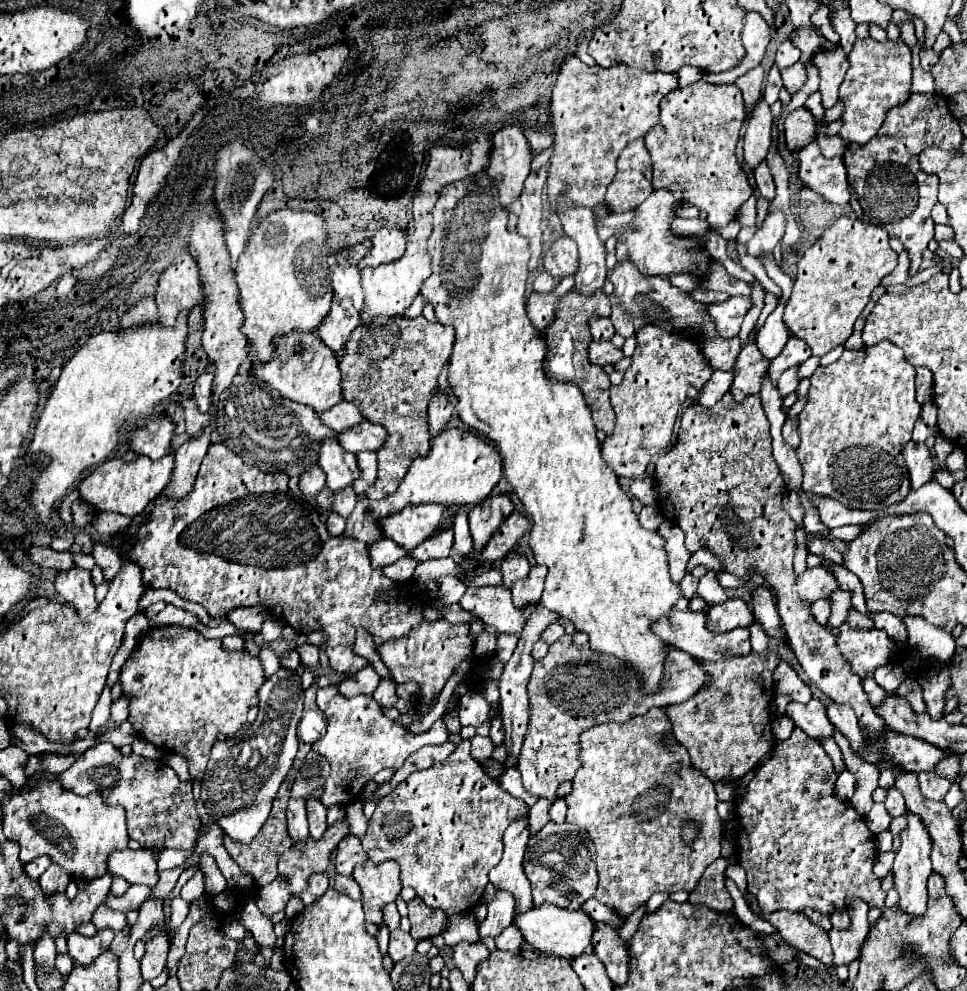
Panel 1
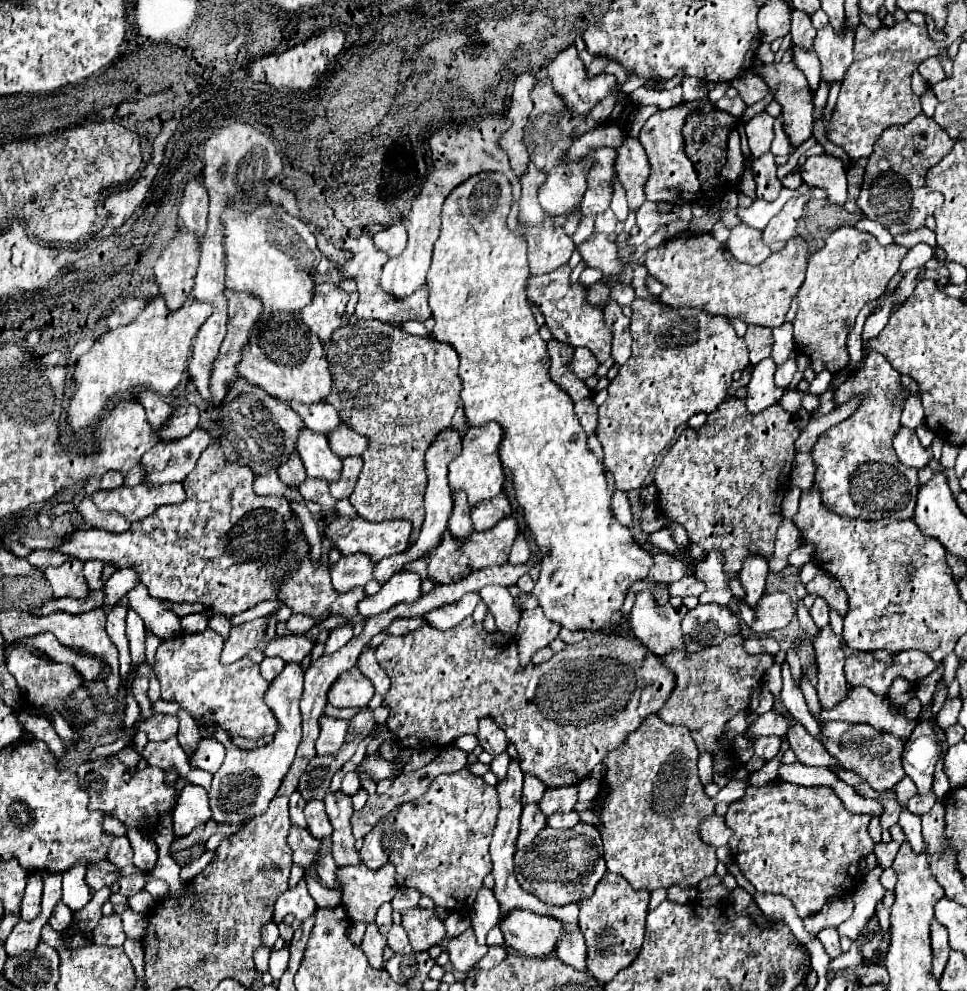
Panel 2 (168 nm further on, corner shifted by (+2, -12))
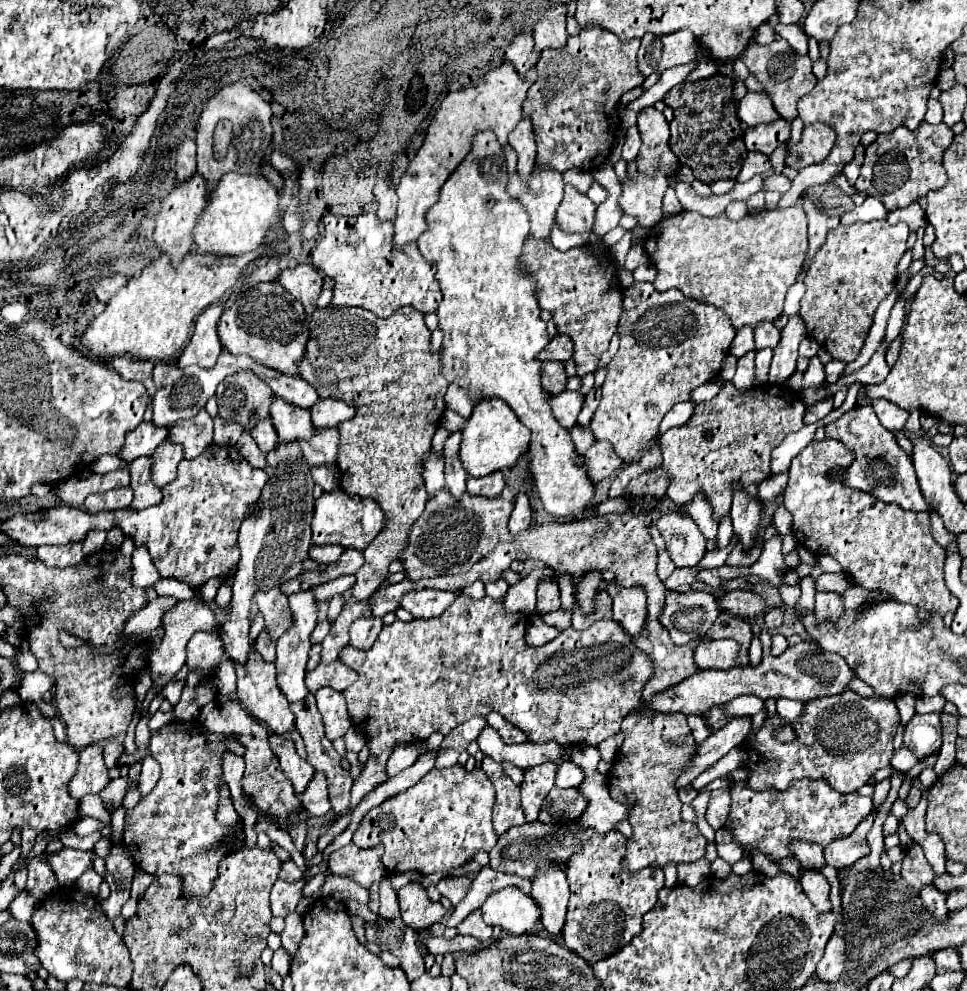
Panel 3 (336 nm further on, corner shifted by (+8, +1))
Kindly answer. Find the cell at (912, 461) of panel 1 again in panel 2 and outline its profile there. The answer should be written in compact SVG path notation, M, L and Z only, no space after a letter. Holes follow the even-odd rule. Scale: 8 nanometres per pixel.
M902 427L898 431L898 437L894 437L894 449L902 465L914 467L914 469L924 469L928 465L928 453L920 445L918 437L914 431Z

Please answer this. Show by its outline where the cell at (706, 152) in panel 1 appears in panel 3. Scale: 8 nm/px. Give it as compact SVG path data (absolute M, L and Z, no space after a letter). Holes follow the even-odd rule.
M642 108L638 112L638 130L642 148L638 154L638 170L652 176L664 172L672 176L678 170L678 160L670 150L670 124L656 108Z

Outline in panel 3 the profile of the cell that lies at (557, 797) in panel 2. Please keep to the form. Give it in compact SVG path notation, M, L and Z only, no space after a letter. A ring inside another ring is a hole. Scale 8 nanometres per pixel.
M574 762L560 764L560 772L556 776L556 786L558 788L580 786L582 782L584 782L584 770L578 764L574 764Z

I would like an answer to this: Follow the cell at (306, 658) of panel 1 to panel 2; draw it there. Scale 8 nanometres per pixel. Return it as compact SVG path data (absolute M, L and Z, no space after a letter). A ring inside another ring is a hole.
M284 635L274 637L264 653L268 657L280 657L286 663L302 663L302 659L312 651L312 647L314 643L304 635Z

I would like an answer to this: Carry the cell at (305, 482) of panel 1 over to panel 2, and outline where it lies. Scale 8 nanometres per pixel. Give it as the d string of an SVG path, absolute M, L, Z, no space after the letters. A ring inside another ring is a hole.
M298 455L290 457L284 465L280 465L278 467L278 475L280 475L280 479L282 479L284 485L294 487L294 489L298 489L298 485L302 485L306 481L306 477L308 477L306 469L304 469L304 465L302 465L302 461L300 461Z

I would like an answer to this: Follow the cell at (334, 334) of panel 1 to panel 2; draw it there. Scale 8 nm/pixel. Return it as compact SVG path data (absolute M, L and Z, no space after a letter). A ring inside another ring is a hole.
M318 283L314 289L314 301L302 311L302 321L310 327L310 331L320 339L320 343L328 343L336 329L350 323L346 315L348 293L334 283Z

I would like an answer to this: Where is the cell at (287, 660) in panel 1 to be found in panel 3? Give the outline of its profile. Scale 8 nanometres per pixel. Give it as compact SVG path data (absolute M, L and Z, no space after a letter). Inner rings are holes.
M262 630L258 634L258 638L254 642L254 648L256 648L256 652L262 654L264 660L268 660L268 662L274 662L276 660L276 642L268 636L266 630Z

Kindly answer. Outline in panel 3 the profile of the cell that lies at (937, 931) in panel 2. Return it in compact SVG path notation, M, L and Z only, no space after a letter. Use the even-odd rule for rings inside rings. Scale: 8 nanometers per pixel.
M926 884L920 890L920 896L922 896L922 902L924 902L926 910L934 916L934 920L944 920L944 912L948 912L946 894L940 892L934 884Z

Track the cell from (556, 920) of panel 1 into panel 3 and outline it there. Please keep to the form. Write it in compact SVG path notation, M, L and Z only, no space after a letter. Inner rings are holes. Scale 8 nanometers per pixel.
M514 886L488 894L480 912L486 924L500 926L508 934L530 932L540 920L538 904Z

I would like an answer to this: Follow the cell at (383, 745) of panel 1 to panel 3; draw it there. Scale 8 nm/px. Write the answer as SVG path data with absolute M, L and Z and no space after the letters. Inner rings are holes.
M320 688L316 692L316 702L318 702L320 714L324 718L326 736L330 740L344 736L348 732L348 728L352 726L352 720L346 712L344 696L340 692L336 692L334 688Z

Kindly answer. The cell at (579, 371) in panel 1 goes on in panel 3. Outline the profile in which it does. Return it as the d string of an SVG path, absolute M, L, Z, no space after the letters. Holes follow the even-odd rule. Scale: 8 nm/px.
M544 362L540 366L540 376L542 376L542 388L548 394L554 392L564 392L566 388L566 372L560 362Z

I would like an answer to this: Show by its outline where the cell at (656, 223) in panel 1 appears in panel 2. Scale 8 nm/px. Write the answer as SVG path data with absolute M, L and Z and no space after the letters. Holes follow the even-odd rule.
M682 233L646 253L644 267L666 287L666 303L672 307L694 307L704 313L740 317L744 323L778 327L792 297L798 293L806 273L808 245L800 237L786 241L784 249L772 253L764 263L752 267L724 259L724 245L710 233Z

